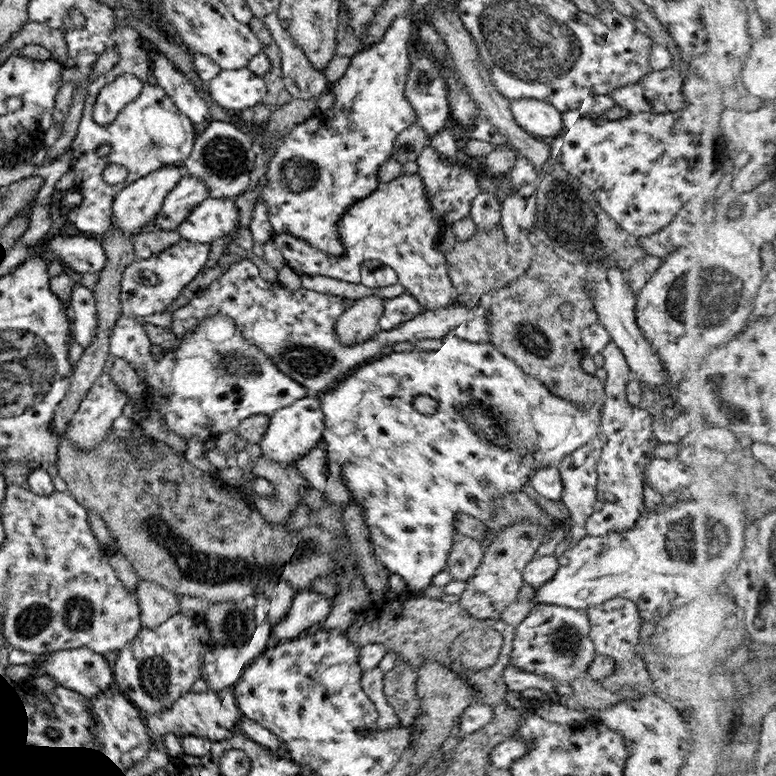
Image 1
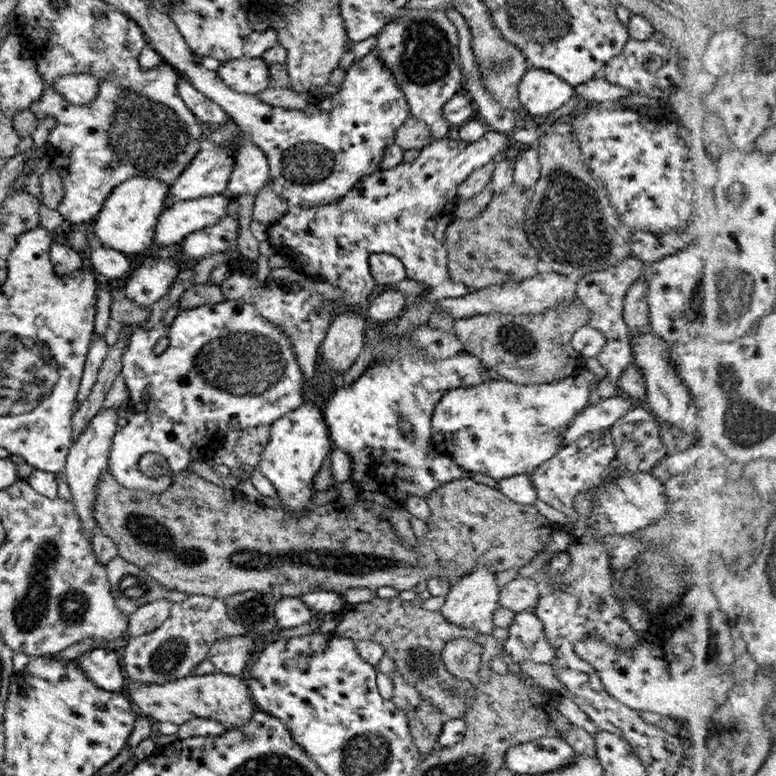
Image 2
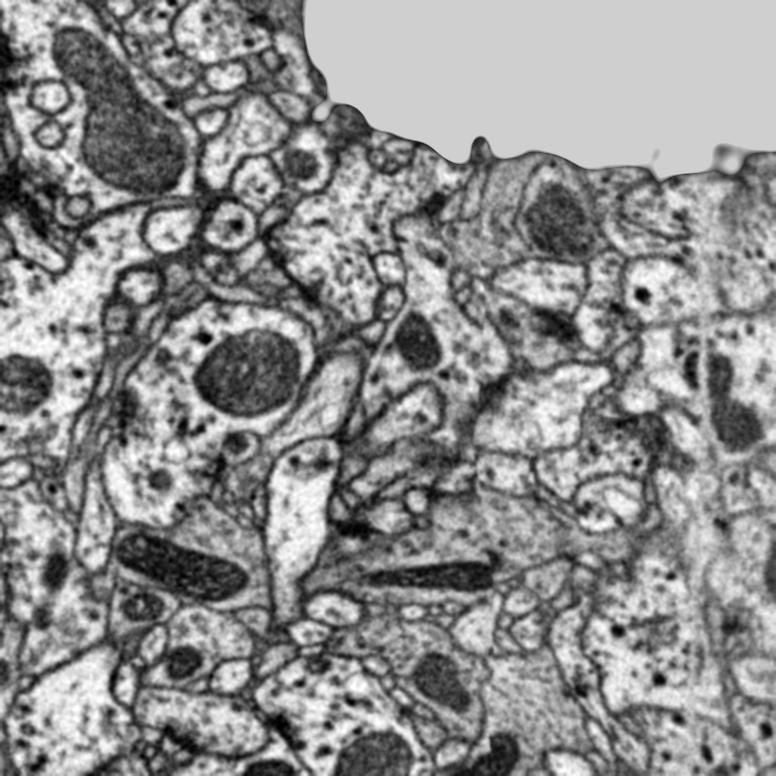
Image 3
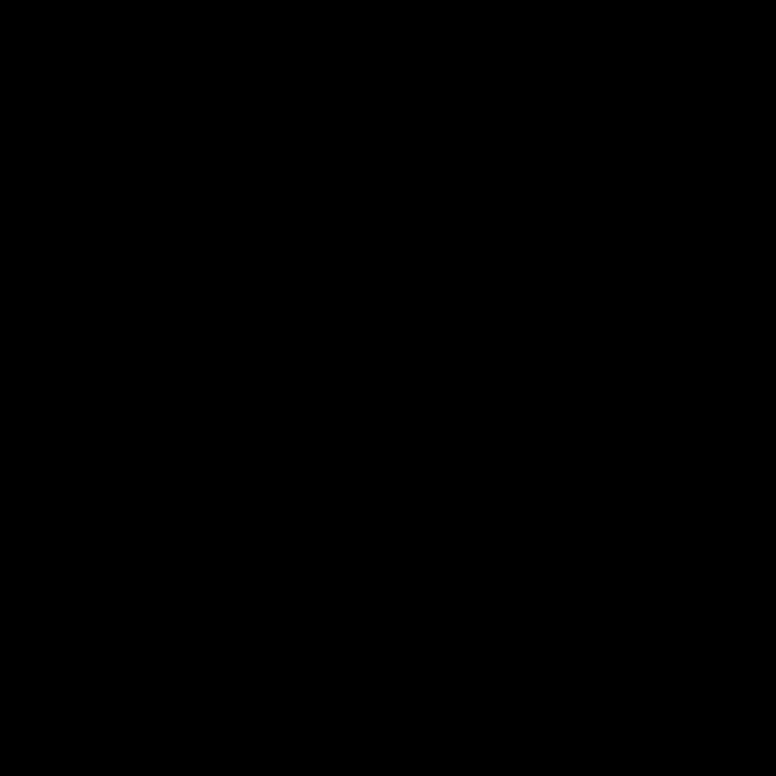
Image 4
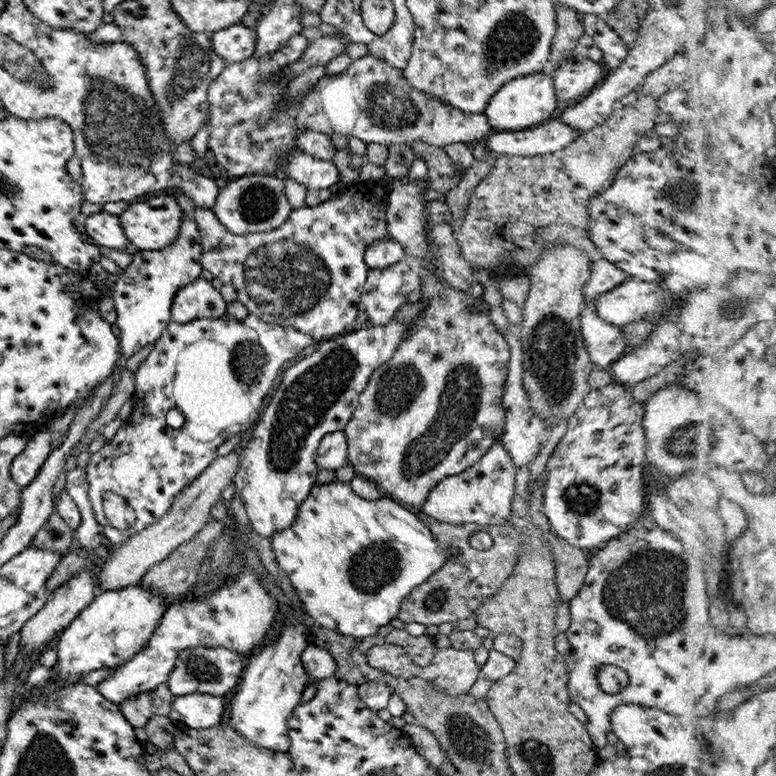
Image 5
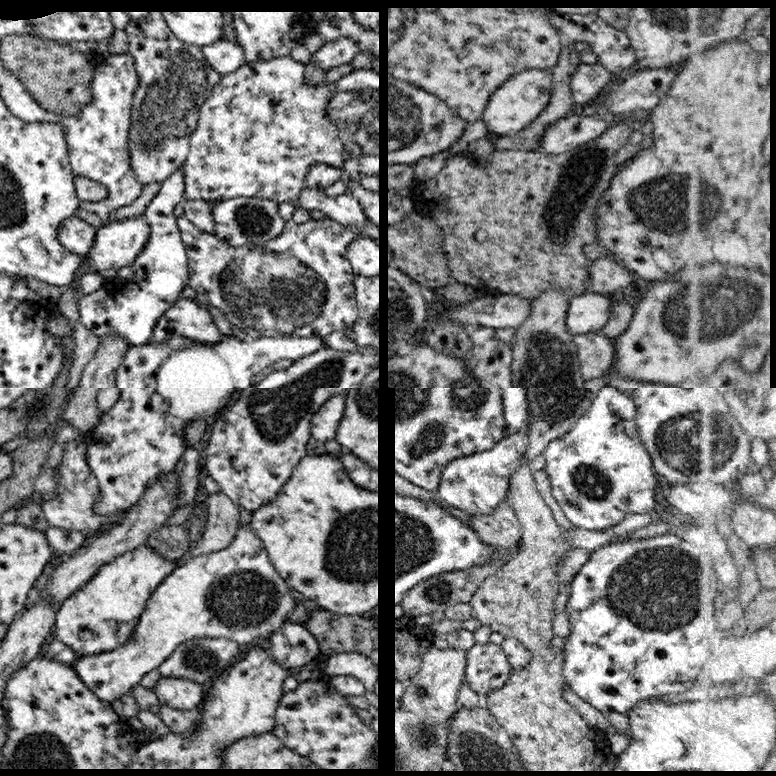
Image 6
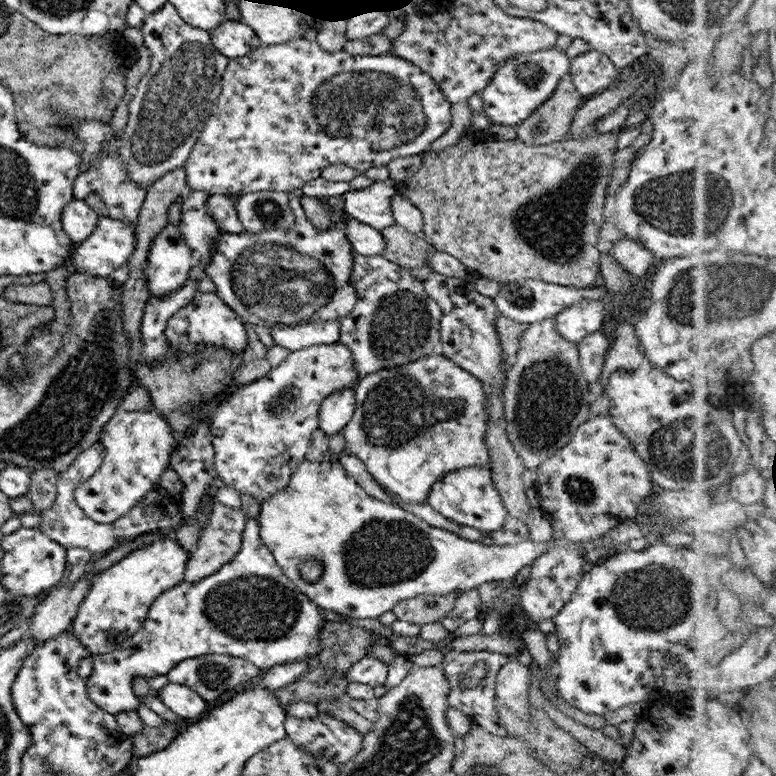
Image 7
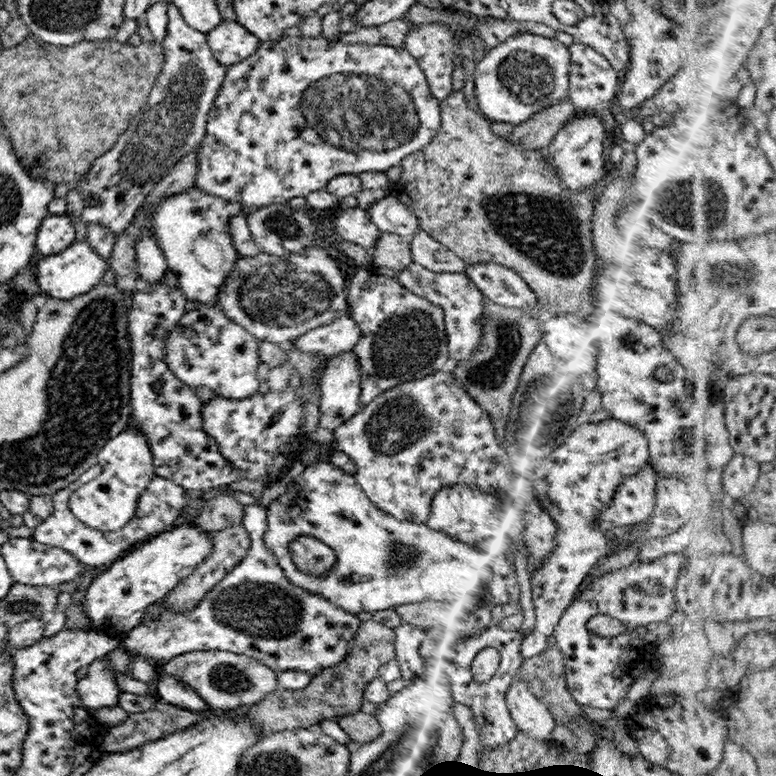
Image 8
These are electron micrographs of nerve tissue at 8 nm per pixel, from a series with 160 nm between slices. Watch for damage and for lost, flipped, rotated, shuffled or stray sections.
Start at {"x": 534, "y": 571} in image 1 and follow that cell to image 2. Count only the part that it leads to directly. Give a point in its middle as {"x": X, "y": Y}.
{"x": 517, "y": 595}

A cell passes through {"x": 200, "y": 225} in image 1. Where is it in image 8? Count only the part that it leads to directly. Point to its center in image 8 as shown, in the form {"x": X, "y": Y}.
{"x": 75, "y": 270}

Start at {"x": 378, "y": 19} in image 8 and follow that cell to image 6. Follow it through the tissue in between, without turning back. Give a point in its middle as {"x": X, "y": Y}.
{"x": 332, "y": 55}

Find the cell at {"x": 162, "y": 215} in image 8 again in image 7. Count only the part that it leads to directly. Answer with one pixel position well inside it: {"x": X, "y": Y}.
{"x": 198, "y": 230}

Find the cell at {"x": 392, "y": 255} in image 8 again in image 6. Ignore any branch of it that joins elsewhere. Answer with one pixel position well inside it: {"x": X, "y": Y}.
{"x": 416, "y": 247}

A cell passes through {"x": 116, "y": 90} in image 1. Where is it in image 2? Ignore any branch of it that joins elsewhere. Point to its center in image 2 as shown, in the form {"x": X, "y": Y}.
{"x": 79, "y": 90}

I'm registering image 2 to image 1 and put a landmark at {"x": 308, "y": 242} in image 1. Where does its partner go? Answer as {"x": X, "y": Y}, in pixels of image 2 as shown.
{"x": 317, "y": 232}

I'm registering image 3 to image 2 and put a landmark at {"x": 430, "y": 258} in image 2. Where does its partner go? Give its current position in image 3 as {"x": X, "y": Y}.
{"x": 430, "y": 257}

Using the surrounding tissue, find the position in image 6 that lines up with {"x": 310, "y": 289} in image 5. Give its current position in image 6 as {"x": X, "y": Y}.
{"x": 302, "y": 299}

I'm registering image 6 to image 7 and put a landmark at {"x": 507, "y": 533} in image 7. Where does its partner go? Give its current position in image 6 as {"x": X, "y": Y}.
{"x": 513, "y": 527}

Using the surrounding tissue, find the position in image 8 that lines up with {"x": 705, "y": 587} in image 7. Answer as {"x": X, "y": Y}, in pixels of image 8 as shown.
{"x": 699, "y": 580}

